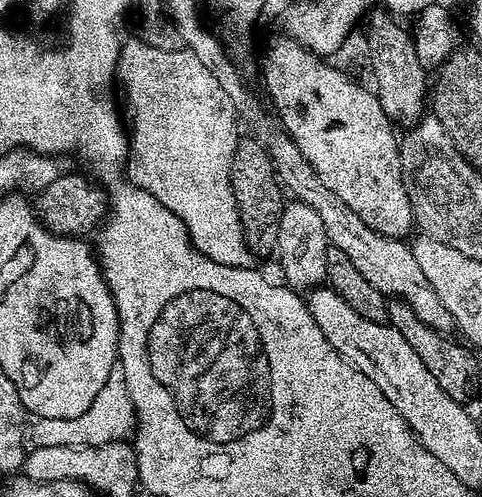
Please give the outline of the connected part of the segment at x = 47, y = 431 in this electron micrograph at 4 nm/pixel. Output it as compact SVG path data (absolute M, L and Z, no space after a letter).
M120 367L113 368L111 375L107 375L107 383L103 383L103 391L99 391L99 395L95 395L95 403L91 403L91 407L87 407L87 411L83 411L83 415L75 415L75 419L42 417L36 424L37 430L34 433L32 430L31 437L39 445L94 446L126 440L134 432L135 418L131 395L127 395L127 383L123 379L123 371Z

